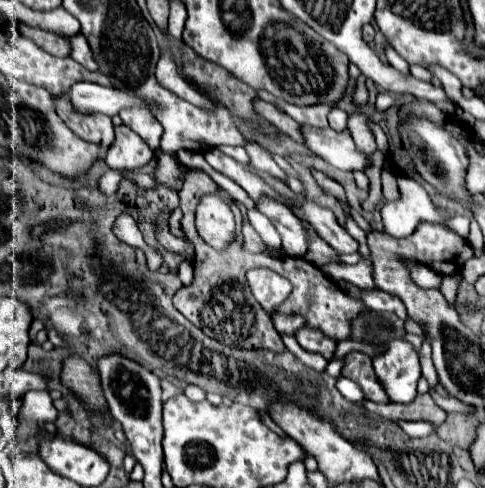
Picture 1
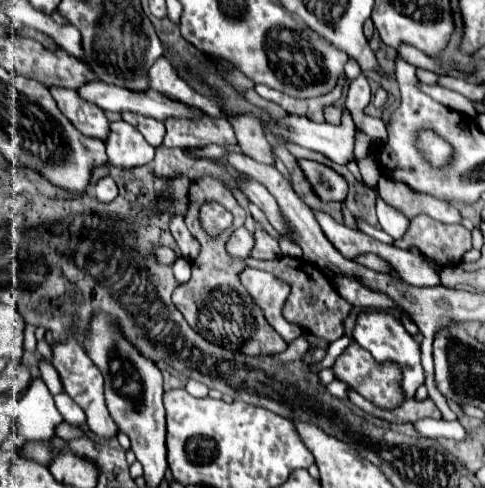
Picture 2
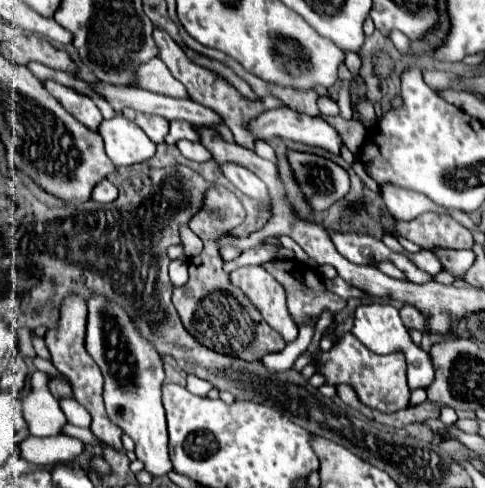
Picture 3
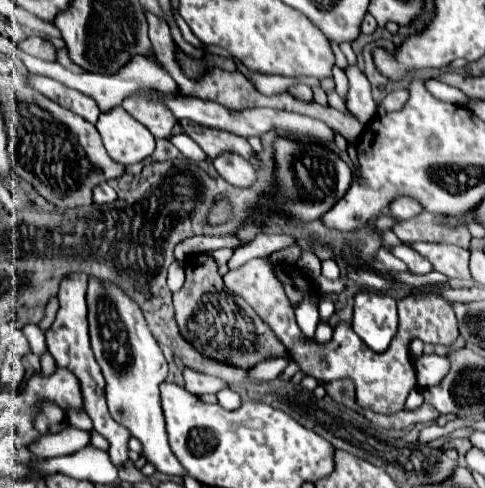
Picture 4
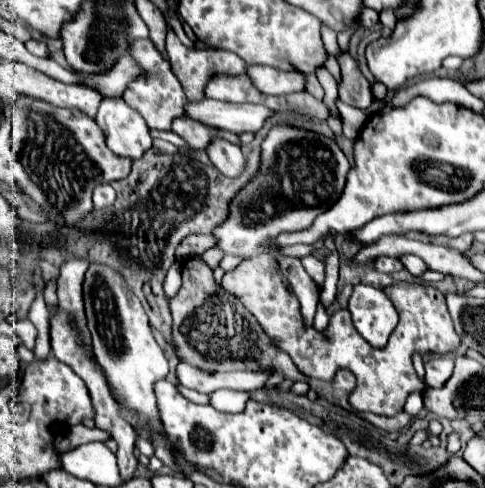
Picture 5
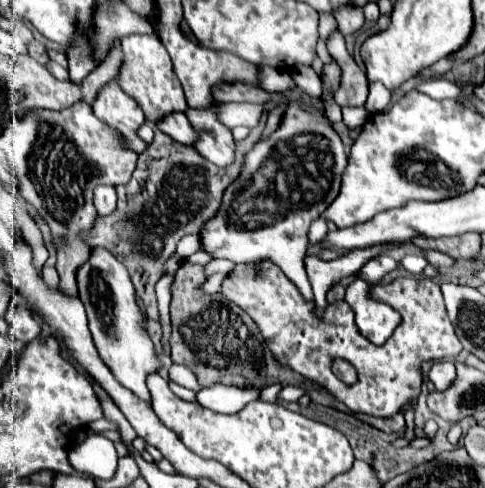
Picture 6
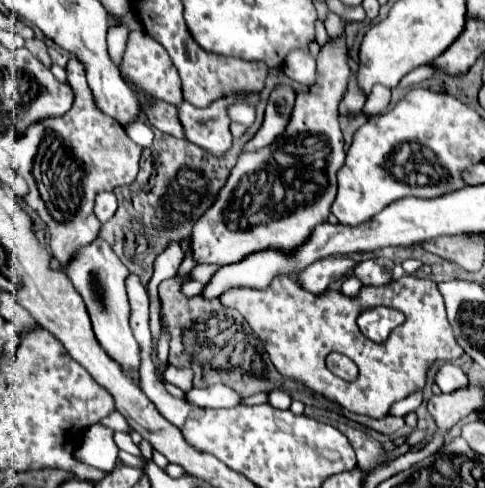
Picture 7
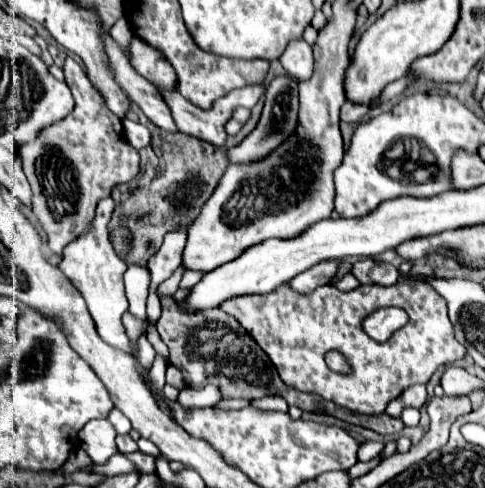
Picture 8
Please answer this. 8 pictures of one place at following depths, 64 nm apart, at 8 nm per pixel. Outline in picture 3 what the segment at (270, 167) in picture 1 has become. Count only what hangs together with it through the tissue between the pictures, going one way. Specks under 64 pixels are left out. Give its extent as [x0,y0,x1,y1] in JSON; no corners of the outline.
[152,28,284,148]

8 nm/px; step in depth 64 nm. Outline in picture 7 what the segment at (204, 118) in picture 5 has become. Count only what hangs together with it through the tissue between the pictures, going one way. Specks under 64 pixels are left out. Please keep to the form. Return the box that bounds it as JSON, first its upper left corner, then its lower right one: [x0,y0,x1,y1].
[228,104,254,126]

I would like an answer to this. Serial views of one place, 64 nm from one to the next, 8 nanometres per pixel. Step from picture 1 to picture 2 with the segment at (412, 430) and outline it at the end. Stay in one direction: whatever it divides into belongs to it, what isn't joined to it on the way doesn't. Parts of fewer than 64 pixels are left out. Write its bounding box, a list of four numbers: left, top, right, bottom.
[414,418,468,442]

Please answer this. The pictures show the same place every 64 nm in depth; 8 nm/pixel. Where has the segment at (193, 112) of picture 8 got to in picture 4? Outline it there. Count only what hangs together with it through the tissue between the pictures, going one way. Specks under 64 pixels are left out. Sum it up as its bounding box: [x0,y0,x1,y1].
[212,152,256,186]

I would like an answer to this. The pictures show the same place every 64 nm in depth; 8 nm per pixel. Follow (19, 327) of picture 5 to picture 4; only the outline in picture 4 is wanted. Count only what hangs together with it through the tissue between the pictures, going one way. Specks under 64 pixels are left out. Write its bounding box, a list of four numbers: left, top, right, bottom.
[22,324,46,354]

